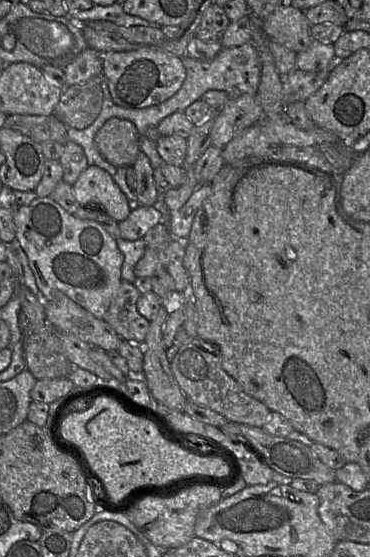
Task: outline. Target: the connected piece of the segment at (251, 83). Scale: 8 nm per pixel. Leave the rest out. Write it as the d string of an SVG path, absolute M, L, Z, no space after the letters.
M252 42L233 48L222 47L220 52L212 60L198 60L189 57L187 54L181 60L186 69L185 80L180 89L167 100L146 108L124 108L116 105L113 101L106 101L104 99L101 112L91 125L85 129L67 128L68 140L79 144L83 148L89 165L99 166L111 175L128 198L131 210L141 204L139 203L138 197L127 185L125 178L127 167L120 167L109 163L100 154L95 144L95 135L105 121L112 117L129 120L135 124L138 133L144 135L149 127L157 127L159 122L170 114L184 112L193 102L201 100L202 95L209 90L225 91L230 94L247 92L256 95L261 80L260 55Z

